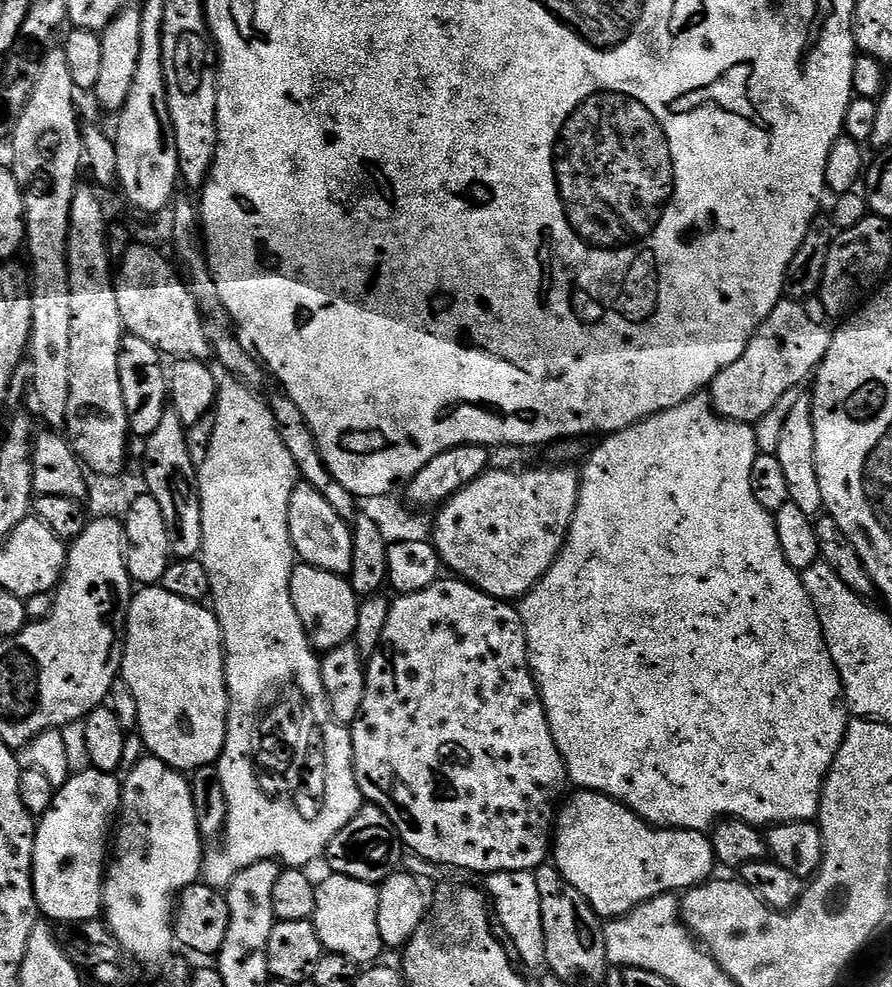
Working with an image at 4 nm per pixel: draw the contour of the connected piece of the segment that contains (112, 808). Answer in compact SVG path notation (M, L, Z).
M93 768L73 773L67 783L52 800L52 804L39 817L34 858L32 859L32 884L35 890L35 900L39 913L47 920L58 922L74 922L81 924L97 920L103 913L103 885L110 839L119 815L123 783L111 772L102 772Z

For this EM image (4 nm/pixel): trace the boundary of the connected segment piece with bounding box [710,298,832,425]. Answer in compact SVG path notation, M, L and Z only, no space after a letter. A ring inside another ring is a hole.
M782 298L774 310L760 323L750 338L742 358L730 362L712 379L710 399L719 416L734 422L755 425L770 413L788 390L800 388L803 380L813 375L824 361L832 341L829 321L819 299L790 300Z

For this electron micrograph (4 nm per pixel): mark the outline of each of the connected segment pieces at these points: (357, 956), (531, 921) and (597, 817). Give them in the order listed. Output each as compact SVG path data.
M335 874L329 880L319 881L316 890L316 909L312 915L312 925L318 930L320 945L325 952L342 954L342 958L350 958L361 966L372 966L377 963L380 952L385 951L382 934L378 934L378 894L379 887L366 882L358 882L358 878L346 878Z
M493 872L487 880L486 892L498 921L499 931L506 940L508 935L507 943L511 951L518 960L520 955L521 965L524 963L528 968L543 969L546 958L546 934L542 934L542 898L538 898L538 882L535 875L532 872Z
M600 792L573 793L559 809L551 855L566 882L602 918L624 916L647 900L680 894L713 879L718 861L705 833L658 828Z

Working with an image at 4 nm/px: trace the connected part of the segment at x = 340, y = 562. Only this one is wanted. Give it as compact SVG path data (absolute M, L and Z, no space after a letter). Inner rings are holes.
M297 483L294 494L290 494L290 538L297 557L310 566L330 570L339 576L347 576L354 562L354 546L349 521L340 517L334 506L314 490L314 486Z

